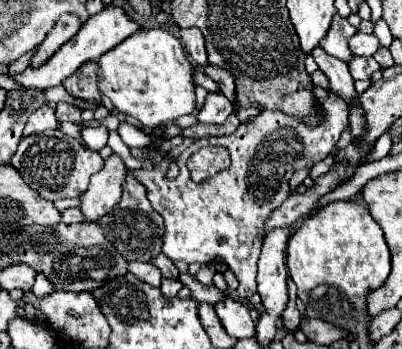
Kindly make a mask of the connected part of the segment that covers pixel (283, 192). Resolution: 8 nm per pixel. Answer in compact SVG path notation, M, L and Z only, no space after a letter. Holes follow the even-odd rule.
M329 91L327 97L317 99L317 107L321 123L315 127L293 115L265 109L253 121L241 123L233 135L195 141L179 155L179 175L175 179L167 177L167 159L155 165L153 171L135 169L133 177L145 185L147 199L165 219L163 253L171 261L211 263L219 259L227 263L239 281L239 297L249 299L257 289L255 273L263 243L261 223L265 223L269 211L277 209L289 197L289 177L297 169L313 167L313 163L323 161L335 149L343 127L349 123L349 107L345 99L333 91ZM207 145L227 147L231 153L231 167L195 183L189 177L185 163L193 151Z

